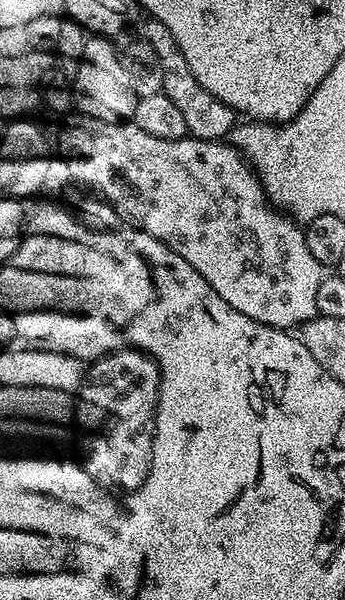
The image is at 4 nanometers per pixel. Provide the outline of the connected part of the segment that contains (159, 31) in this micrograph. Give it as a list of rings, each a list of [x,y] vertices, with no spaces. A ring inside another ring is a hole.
[[[151,19],[148,20],[145,36],[149,43],[153,43],[153,51],[157,51],[157,59],[161,59],[161,69],[163,71],[163,94],[169,99],[173,99],[173,104],[181,110],[181,115],[185,115],[185,127],[188,134],[196,141],[223,141],[226,133],[235,125],[237,114],[230,105],[226,105],[217,95],[205,91],[201,83],[189,71],[189,63],[185,63],[185,55],[181,55],[181,47],[177,47],[177,39],[173,39],[173,34],[165,23]]]

